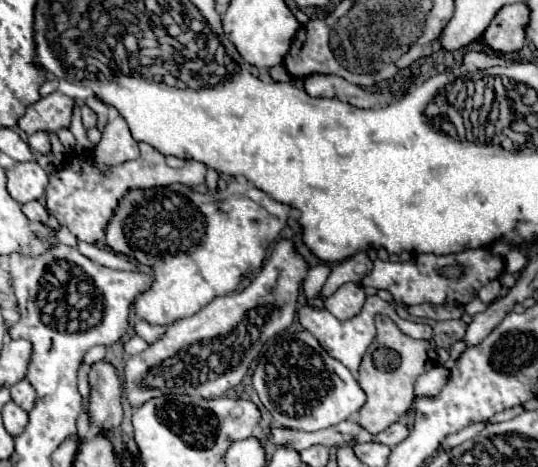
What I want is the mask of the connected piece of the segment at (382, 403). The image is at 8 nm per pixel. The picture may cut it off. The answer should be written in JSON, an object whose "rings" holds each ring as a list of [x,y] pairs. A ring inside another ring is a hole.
{"rings":[[[376,315],[376,331],[378,331],[378,335],[372,341],[372,345],[368,347],[368,351],[366,351],[364,359],[362,359],[362,365],[360,365],[360,375],[358,375],[358,385],[366,393],[366,403],[360,409],[358,423],[370,435],[376,435],[376,433],[384,431],[386,427],[390,427],[392,423],[396,423],[412,407],[412,403],[414,403],[414,383],[416,383],[418,375],[426,373],[428,369],[432,369],[438,363],[438,355],[436,355],[436,349],[432,347],[432,343],[410,339],[408,335],[404,335],[396,327],[396,323],[390,317]]]}

